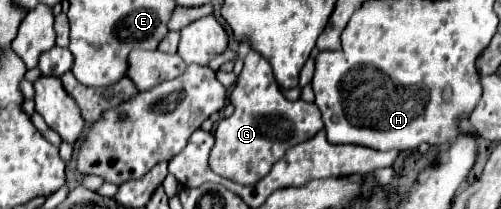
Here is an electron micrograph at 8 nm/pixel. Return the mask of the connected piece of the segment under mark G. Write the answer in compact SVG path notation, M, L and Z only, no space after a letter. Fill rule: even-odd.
M250 50L244 58L242 74L238 76L228 98L234 106L234 114L230 118L222 118L218 124L216 144L210 152L210 168L218 176L236 184L252 186L254 182L260 182L260 178L264 178L270 168L286 154L290 144L312 138L318 130L322 130L320 110L304 100L286 100L278 90L272 66L254 50Z

